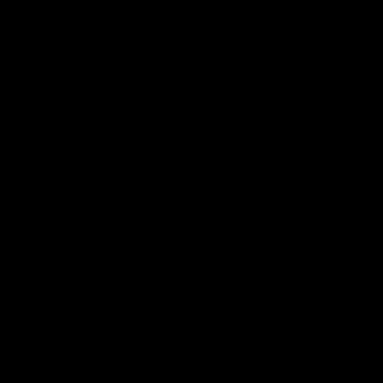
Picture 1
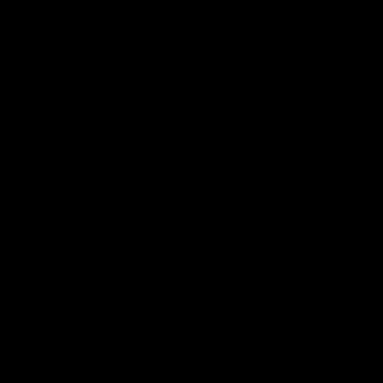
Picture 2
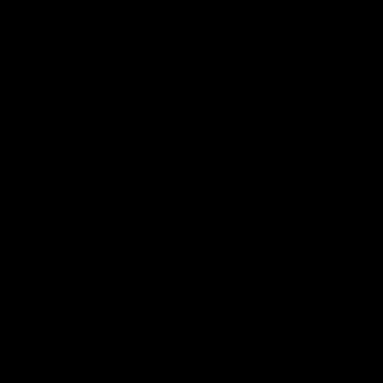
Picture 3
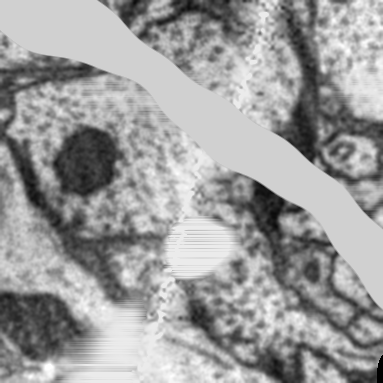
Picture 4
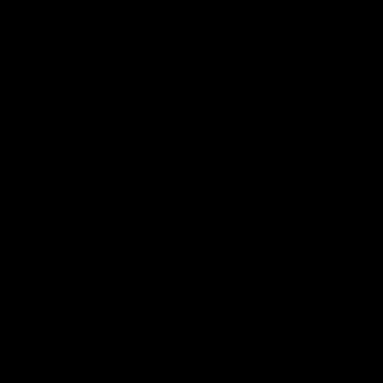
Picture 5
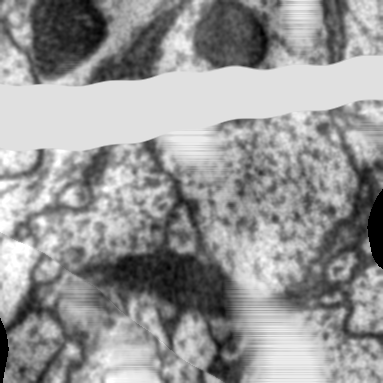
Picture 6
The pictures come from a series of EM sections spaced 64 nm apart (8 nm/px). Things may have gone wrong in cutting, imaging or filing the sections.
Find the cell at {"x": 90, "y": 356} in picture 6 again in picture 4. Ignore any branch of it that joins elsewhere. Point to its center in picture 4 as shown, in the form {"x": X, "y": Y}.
{"x": 308, "y": 270}

